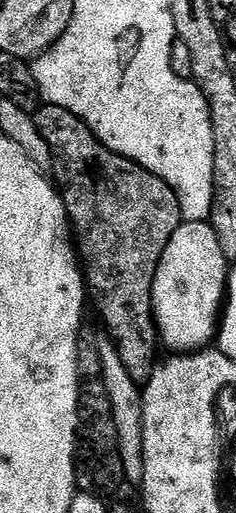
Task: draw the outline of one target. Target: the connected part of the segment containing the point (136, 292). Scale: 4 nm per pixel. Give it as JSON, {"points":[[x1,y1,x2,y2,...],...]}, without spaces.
{"points":[[43,105,34,112,34,116,37,129,41,129,41,137,45,137,45,145,49,145,51,150,53,175,67,206,67,218,77,240,77,255,85,272,86,286,96,291,95,303,103,318,102,326,107,326,106,334,115,343,129,376,139,385,146,384,155,372,161,352,159,329,155,325,153,281,165,253,165,245,169,245,173,233,177,233,179,224,184,222,181,205,173,189,165,185,161,177,101,145,95,134,73,113]]}

